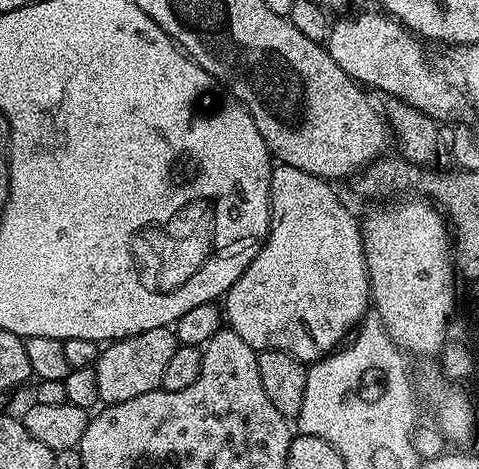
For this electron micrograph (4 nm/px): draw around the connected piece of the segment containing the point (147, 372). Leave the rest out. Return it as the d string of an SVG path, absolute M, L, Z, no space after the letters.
M170 326L149 328L135 336L125 336L123 340L107 343L99 351L98 359L93 365L99 401L109 406L161 389L164 370L178 347L178 337Z

